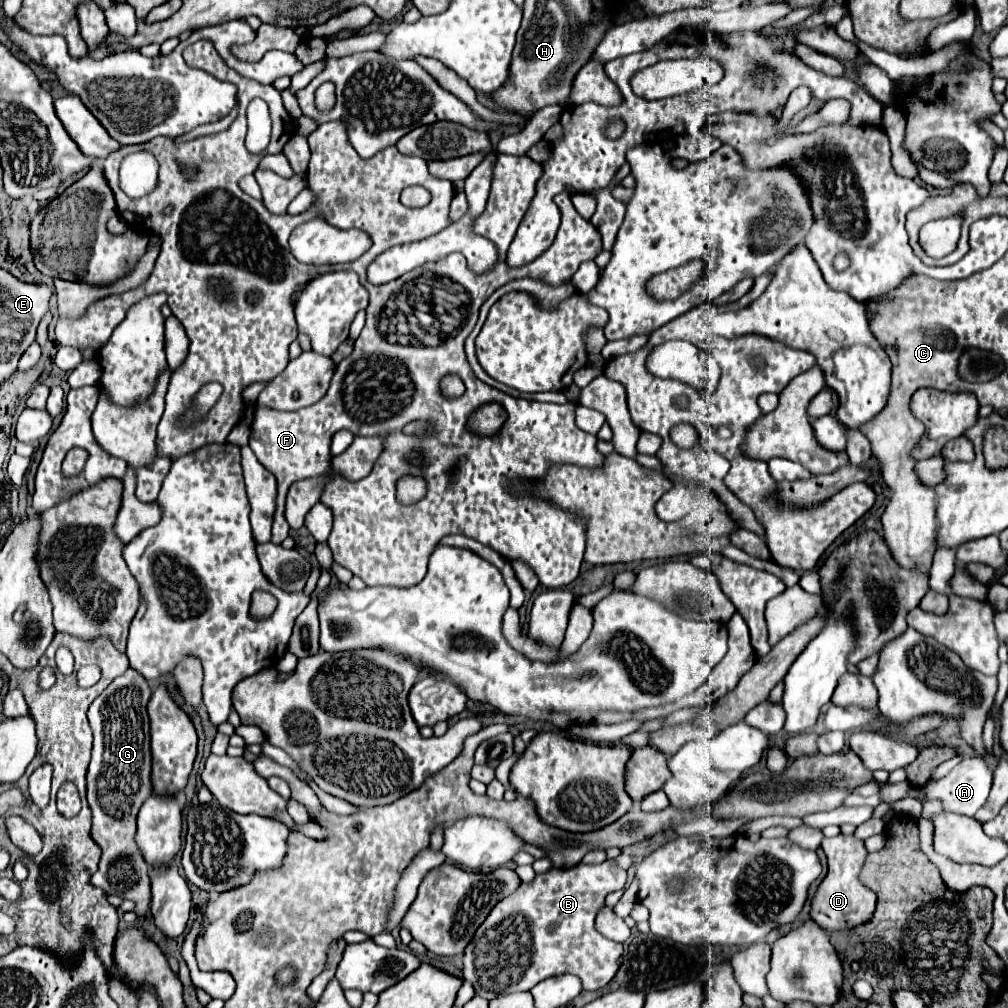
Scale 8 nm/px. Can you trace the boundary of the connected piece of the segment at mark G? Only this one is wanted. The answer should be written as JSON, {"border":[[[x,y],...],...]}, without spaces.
{"border":[[[130,669],[116,677],[88,709],[88,721],[94,733],[92,761],[88,767],[88,805],[92,809],[92,839],[102,849],[92,883],[120,899],[134,901],[136,917],[148,915],[150,907],[148,865],[140,859],[140,851],[134,843],[138,809],[152,795],[150,725],[146,713],[150,695],[152,689],[148,689],[146,679]]]}

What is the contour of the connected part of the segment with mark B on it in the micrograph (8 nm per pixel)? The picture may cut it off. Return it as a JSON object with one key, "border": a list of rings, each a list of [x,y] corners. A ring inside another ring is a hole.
{"border":[[[612,861],[598,865],[576,865],[572,869],[550,869],[548,873],[536,875],[532,883],[522,883],[510,897],[502,899],[486,921],[478,927],[476,935],[464,949],[464,979],[468,979],[476,995],[484,999],[494,999],[502,993],[530,991],[542,979],[570,973],[580,977],[586,991],[602,989],[618,971],[618,959],[622,955],[622,945],[606,939],[594,927],[598,909],[604,905],[604,897],[610,891],[622,889],[626,883],[626,871],[616,867]]]}

